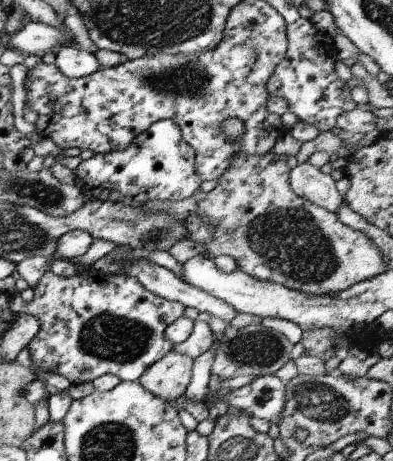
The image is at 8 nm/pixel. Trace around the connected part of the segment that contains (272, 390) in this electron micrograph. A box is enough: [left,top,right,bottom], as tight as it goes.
[215,374,285,427]

